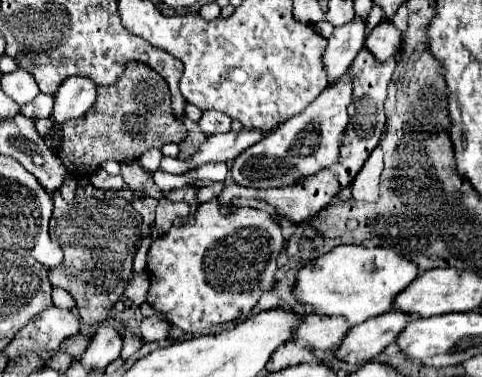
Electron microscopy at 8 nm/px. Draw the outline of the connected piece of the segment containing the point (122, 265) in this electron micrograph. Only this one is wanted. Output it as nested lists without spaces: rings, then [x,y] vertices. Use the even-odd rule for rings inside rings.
[[[95,186],[77,188],[73,204],[67,204],[57,194],[57,198],[53,198],[55,208],[49,224],[51,238],[57,240],[65,252],[63,266],[49,270],[49,280],[53,286],[67,290],[75,298],[81,318],[79,334],[67,338],[67,342],[61,344],[63,350],[75,360],[83,356],[83,352],[87,350],[85,346],[89,344],[97,328],[107,320],[109,308],[123,296],[125,284],[133,270],[133,256],[141,242],[141,218],[133,210],[131,202],[109,198],[105,190],[99,196],[99,192],[95,190]]]

